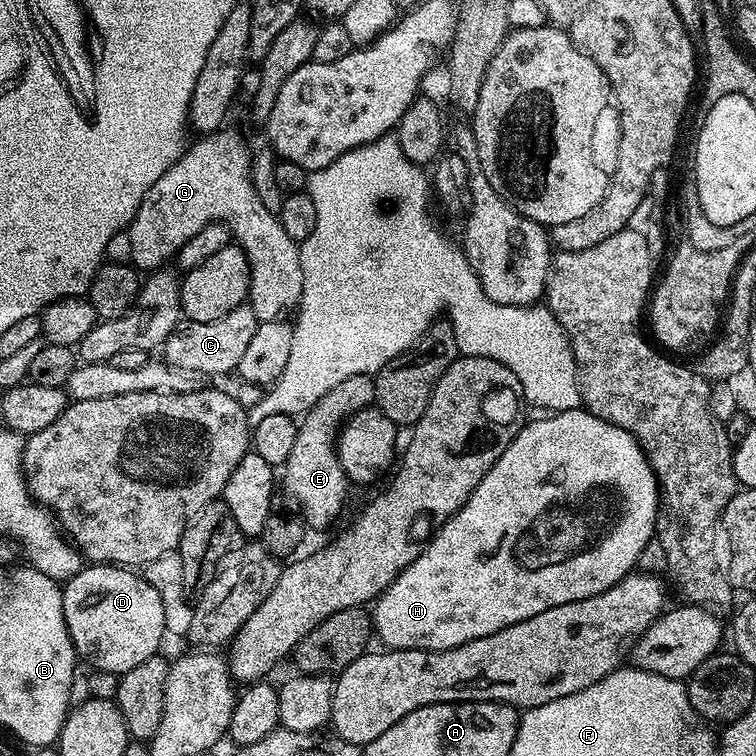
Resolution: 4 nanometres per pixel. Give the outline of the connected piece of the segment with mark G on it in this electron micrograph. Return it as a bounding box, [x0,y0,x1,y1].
[126,131,304,321]

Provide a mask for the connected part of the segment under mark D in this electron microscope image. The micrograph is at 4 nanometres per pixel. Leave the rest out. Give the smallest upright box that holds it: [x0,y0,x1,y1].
[63,563,166,674]

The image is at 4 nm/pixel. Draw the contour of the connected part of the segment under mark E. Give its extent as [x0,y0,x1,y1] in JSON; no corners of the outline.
[282,374,375,529]

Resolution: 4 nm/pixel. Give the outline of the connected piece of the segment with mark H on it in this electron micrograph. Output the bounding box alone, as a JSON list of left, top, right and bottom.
[371,407,660,652]

